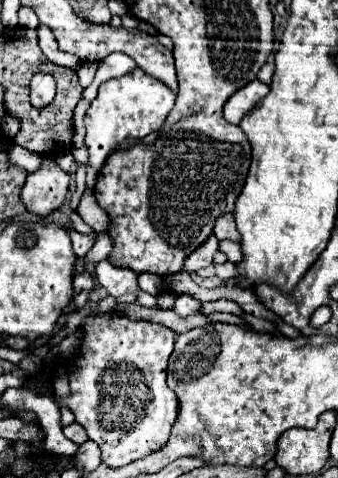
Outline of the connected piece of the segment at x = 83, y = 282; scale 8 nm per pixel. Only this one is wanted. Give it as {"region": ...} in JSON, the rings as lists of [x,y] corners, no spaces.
{"region":[[[84,272],[80,275],[76,275],[73,278],[73,297],[74,299],[81,291],[85,289],[94,289],[95,283],[93,277],[88,274],[87,272]]]}

